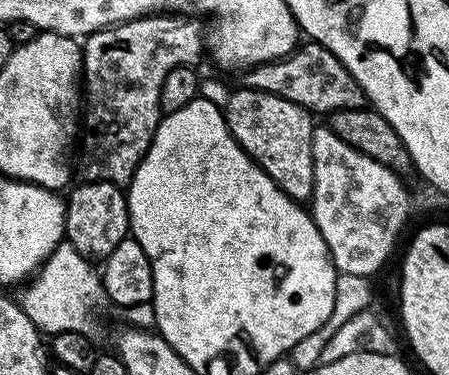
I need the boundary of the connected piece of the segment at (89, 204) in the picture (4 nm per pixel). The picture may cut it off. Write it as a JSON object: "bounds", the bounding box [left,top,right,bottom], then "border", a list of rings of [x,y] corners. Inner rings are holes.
{"bounds":[65,182,131,263],"border":[[[81,182],[75,186],[68,191],[65,203],[65,238],[75,248],[75,252],[90,262],[104,263],[111,252],[119,248],[122,240],[131,234],[126,191],[113,182]]]}

